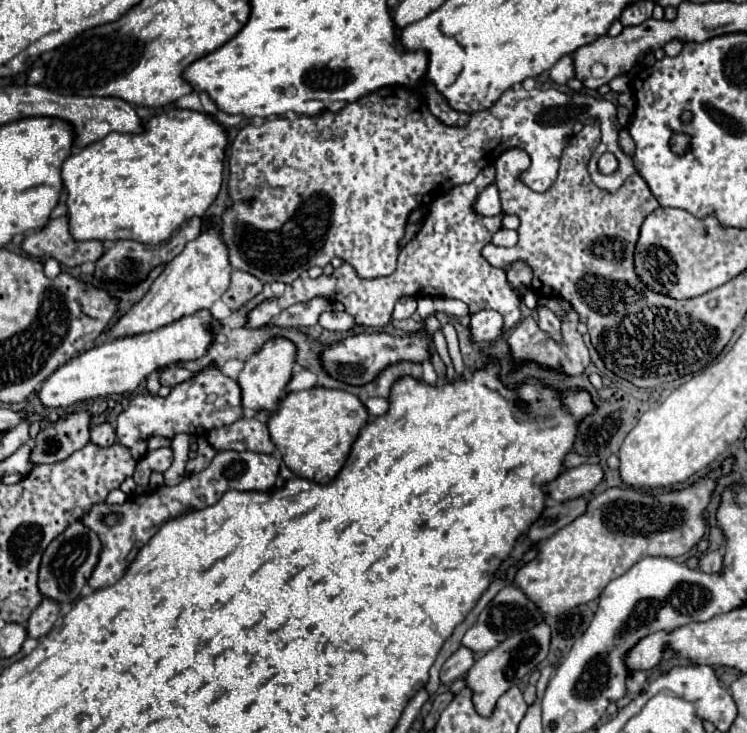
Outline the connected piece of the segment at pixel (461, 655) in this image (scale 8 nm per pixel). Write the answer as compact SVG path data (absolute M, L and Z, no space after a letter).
M460 647L450 659L446 659L446 663L442 665L442 671L440 671L440 681L446 685L446 683L452 683L454 679L462 677L464 673L468 673L468 669L474 665L474 653L470 649L464 649Z

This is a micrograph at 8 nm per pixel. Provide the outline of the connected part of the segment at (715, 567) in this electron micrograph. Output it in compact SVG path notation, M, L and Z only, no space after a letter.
M706 551L698 559L698 567L706 573L718 573L722 567L722 553L720 551Z

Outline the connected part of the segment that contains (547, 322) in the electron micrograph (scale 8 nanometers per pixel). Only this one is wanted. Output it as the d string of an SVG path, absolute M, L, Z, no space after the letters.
M540 309L538 311L538 327L548 333L556 343L562 341L562 331L560 331L560 319L550 311L550 309Z

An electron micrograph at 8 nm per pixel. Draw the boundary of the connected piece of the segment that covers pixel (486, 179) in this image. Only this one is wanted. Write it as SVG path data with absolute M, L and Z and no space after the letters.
M490 165L483 169L472 181L466 185L458 185L450 189L446 195L438 197L430 205L430 213L422 223L418 235L400 251L398 267L392 275L380 279L360 279L352 265L344 263L342 267L334 269L332 275L320 275L318 279L298 277L296 281L286 285L284 295L266 299L258 303L246 317L246 327L256 329L272 323L274 317L280 315L290 305L310 301L314 297L324 297L330 303L340 301L356 319L356 325L362 327L376 327L384 329L392 319L394 303L402 297L448 297L460 299L468 305L470 315L482 309L494 309L504 317L502 331L508 331L520 323L520 299L514 293L512 285L506 281L506 271L492 267L482 257L482 247L490 243L492 235L502 227L502 215L484 217L474 211L474 203L478 193L495 182L495 168Z

